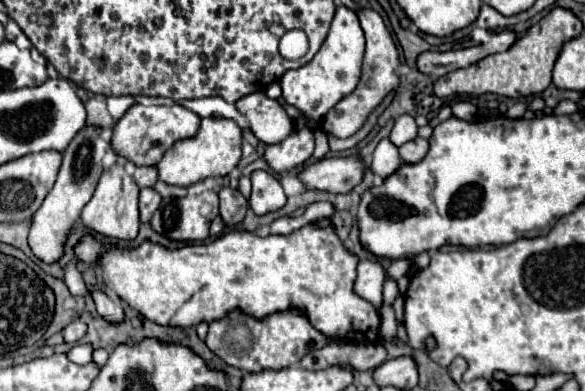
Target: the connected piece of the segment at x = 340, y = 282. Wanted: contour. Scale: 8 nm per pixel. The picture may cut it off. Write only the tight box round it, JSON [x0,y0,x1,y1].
[74,226,380,342]

